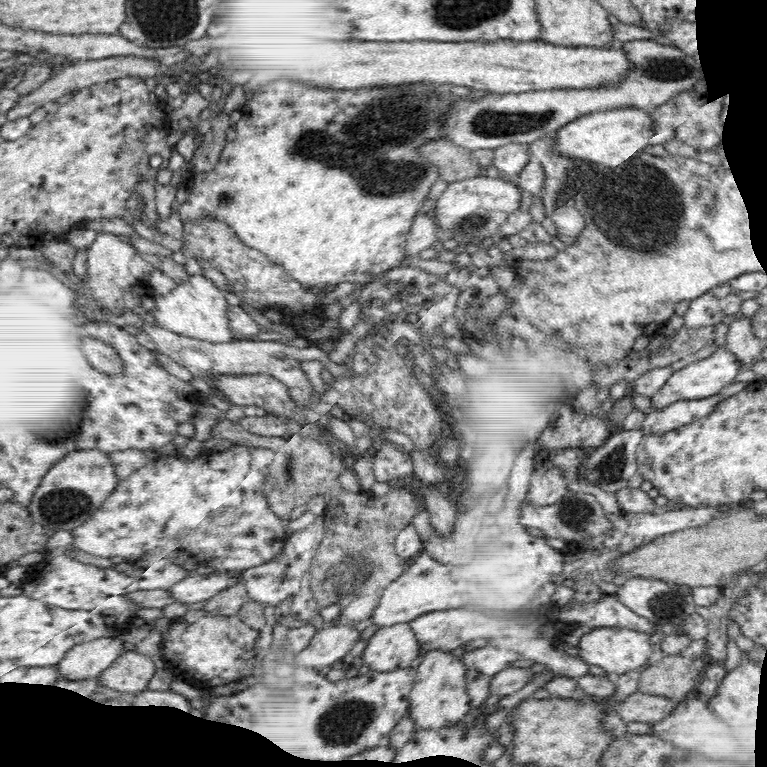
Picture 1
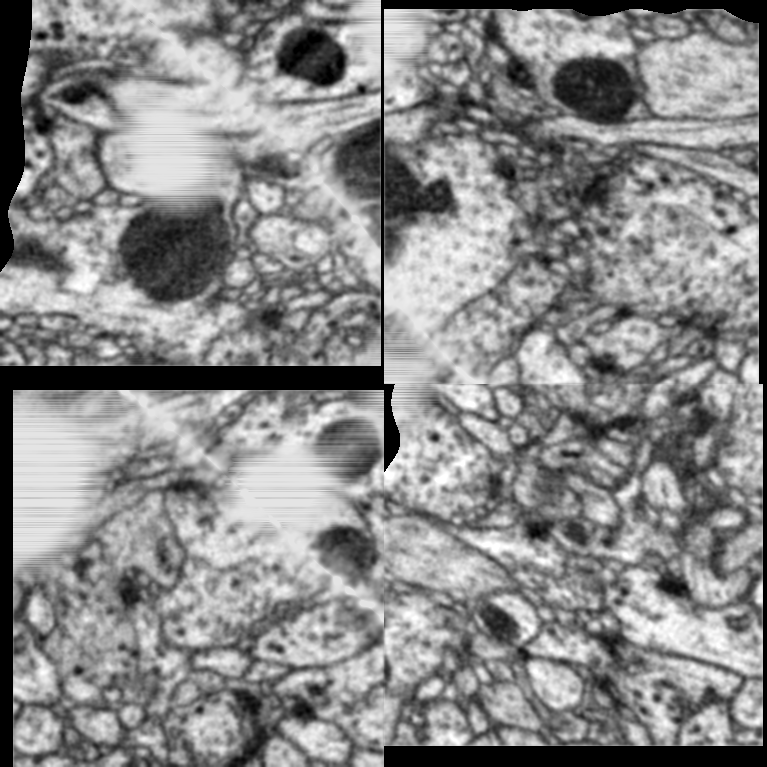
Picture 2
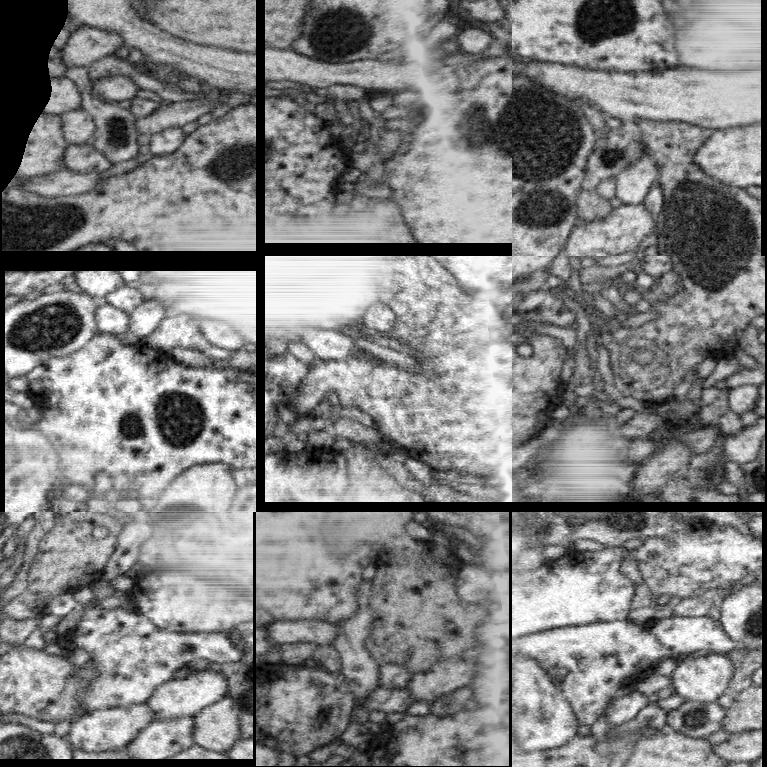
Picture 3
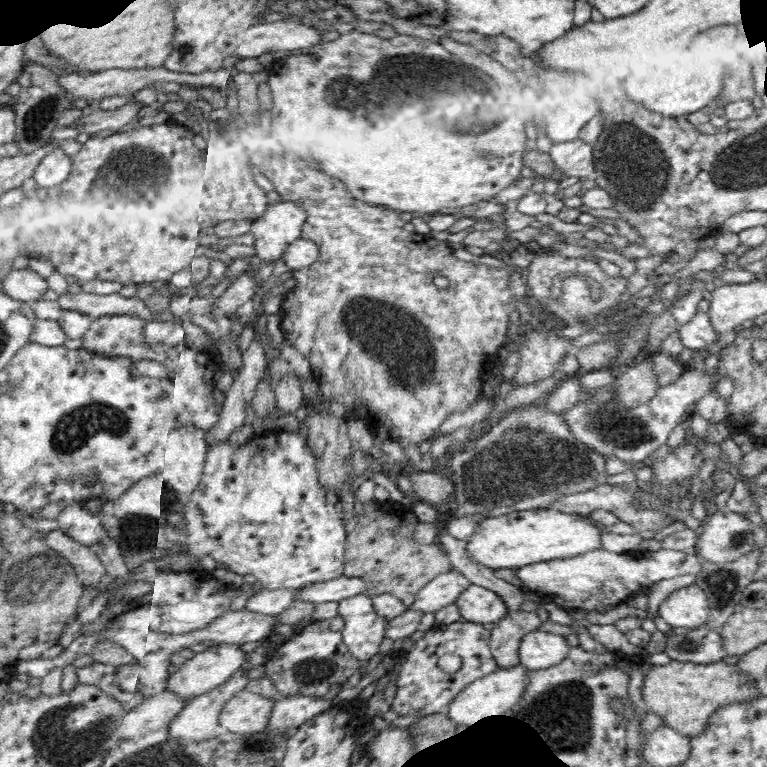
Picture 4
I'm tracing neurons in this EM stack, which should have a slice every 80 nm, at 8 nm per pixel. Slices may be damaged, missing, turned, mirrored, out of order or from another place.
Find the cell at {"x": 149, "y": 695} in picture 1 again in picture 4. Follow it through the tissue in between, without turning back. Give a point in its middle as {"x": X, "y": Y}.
{"x": 289, "y": 713}

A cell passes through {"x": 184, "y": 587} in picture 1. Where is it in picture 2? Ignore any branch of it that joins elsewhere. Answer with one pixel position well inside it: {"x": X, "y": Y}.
{"x": 231, "y": 663}

